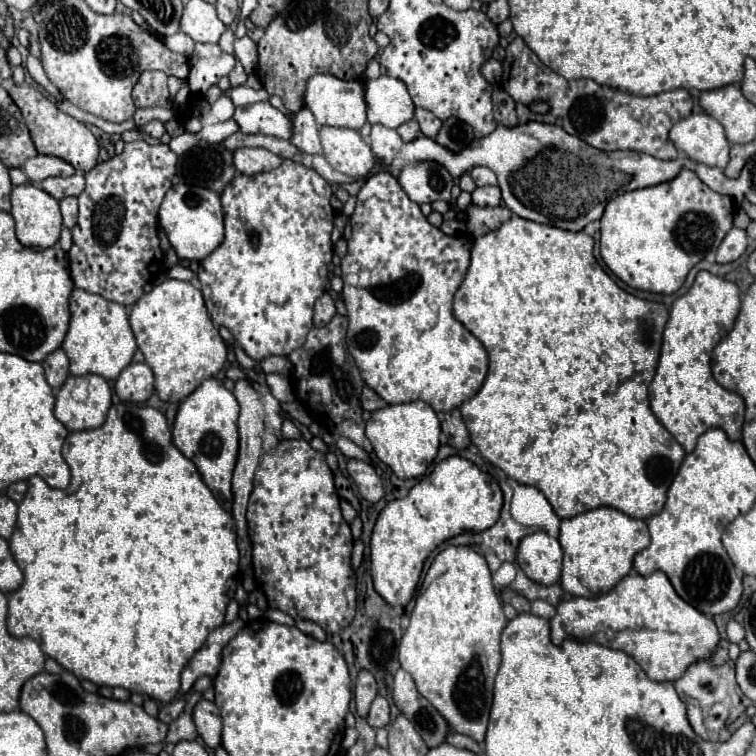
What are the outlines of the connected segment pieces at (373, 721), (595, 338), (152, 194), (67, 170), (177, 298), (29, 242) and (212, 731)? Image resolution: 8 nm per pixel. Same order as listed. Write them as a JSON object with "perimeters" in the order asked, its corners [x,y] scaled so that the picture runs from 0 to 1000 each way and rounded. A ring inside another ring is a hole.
{"perimeters":[[[[497,921],[484,952],[492,963],[508,963],[516,955],[516,934],[513,934],[513,926],[508,921]]],[[[683,283],[675,291],[669,291],[659,304],[651,304],[648,310],[624,317],[622,352],[614,365],[614,373],[601,389],[601,418],[640,455],[646,466],[646,495],[632,521],[616,529],[608,537],[608,545],[622,571],[622,579],[632,590],[638,603],[653,616],[664,619],[669,630],[675,630],[677,635],[712,646],[725,659],[738,685],[757,685],[762,680],[770,680],[791,669],[810,669],[836,685],[854,688],[876,675],[884,643],[892,635],[907,601],[902,590],[892,582],[892,577],[870,558],[870,553],[862,548],[857,534],[857,508],[862,505],[865,489],[870,484],[876,437],[881,431],[884,410],[878,402],[854,399],[823,384],[796,357],[796,352],[791,352],[783,331],[786,331],[786,317],[775,307],[751,307],[735,299],[709,296],[685,288]]],[[[190,185],[167,190],[159,206],[132,214],[119,228],[114,228],[114,246],[103,259],[106,286],[103,286],[103,296],[95,302],[98,323],[90,333],[93,368],[98,373],[98,381],[132,389],[140,397],[164,405],[175,405],[190,389],[190,376],[209,360],[204,357],[204,344],[206,344],[206,354],[214,352],[206,286],[209,286],[209,272],[220,259],[220,251],[225,251],[228,246],[230,228],[233,228],[233,204],[225,201],[220,190],[198,193]]],[[[58,204],[37,209],[34,217],[29,220],[29,225],[48,243],[53,243],[56,238],[61,238],[66,233],[95,233],[101,228],[98,220],[93,220],[87,212],[74,209],[74,206],[58,206]]],[[[217,370],[190,389],[172,413],[183,463],[204,492],[206,519],[217,532],[241,532],[270,503],[286,497],[299,479],[299,458],[278,423],[267,386],[254,373]]],[[[48,243],[19,246],[13,283],[16,283],[19,294],[21,294],[21,315],[26,317],[29,325],[61,331],[61,328],[66,328],[66,325],[71,325],[77,320],[79,304],[82,304],[82,286],[79,286],[77,265],[69,262],[66,257],[61,257]]],[[[267,923],[254,939],[254,950],[257,950],[259,966],[262,966],[265,976],[270,979],[270,984],[278,987],[278,989],[291,987],[294,950],[291,950],[288,934],[283,929],[275,929],[275,926]]]]}

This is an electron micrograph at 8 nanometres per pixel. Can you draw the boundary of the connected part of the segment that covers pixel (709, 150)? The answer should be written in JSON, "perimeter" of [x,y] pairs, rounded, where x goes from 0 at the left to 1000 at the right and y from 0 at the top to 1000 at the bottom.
{"perimeter":[[[931,148],[913,151],[894,161],[886,172],[886,185],[918,214],[947,222],[958,222],[963,217],[966,188],[960,185],[958,169]]]}

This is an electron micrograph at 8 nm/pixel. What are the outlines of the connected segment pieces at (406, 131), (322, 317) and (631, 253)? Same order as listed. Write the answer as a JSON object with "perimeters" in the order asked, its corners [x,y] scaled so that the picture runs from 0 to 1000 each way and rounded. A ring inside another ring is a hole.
{"perimeters":[[[[542,159],[542,161],[537,161],[537,164],[532,164],[532,167],[526,169],[526,177],[529,177],[529,183],[532,183],[534,188],[545,188],[545,185],[553,183],[558,175],[556,175],[553,161],[550,161],[550,159]]],[[[429,386],[415,402],[415,431],[431,431],[442,415],[444,415],[442,397],[434,386]]],[[[902,222],[899,230],[886,241],[825,254],[804,267],[794,291],[794,339],[810,362],[828,373],[833,381],[868,389],[892,389],[905,376],[915,352],[921,352],[937,333],[952,325],[955,315],[968,302],[968,286],[971,265],[966,259],[944,254],[923,235],[923,230],[918,230],[918,225]]]]}

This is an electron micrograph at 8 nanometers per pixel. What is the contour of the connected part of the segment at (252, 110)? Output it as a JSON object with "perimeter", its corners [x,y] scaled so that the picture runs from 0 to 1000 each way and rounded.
{"perimeter":[[[339,135],[328,140],[315,140],[310,159],[323,177],[354,177],[381,185],[386,177],[384,156],[365,146],[357,135]]]}

